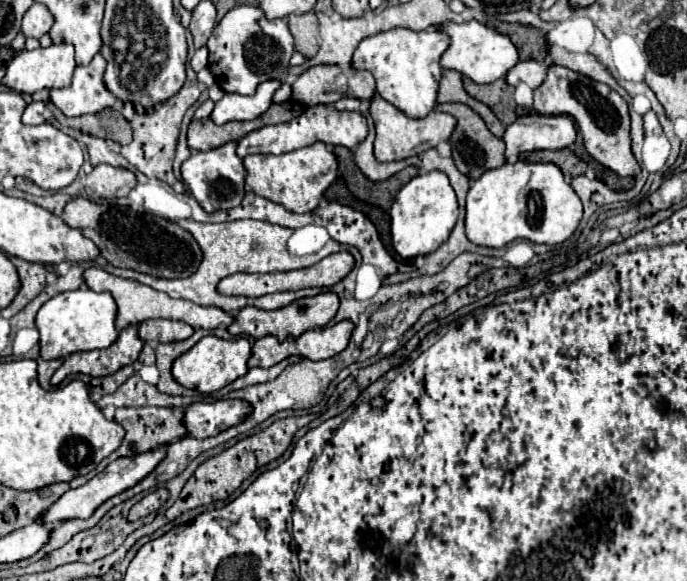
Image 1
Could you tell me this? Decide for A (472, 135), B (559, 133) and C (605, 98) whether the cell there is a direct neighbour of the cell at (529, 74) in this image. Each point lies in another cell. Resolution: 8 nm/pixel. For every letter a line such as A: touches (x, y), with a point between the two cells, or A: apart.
A: apart
B: apart
C: touches (544, 78)

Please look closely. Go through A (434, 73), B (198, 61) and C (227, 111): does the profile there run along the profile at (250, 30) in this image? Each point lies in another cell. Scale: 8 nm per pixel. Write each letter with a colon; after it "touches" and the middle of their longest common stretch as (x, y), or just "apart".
A: apart
B: touches (208, 55)
C: touches (255, 88)

